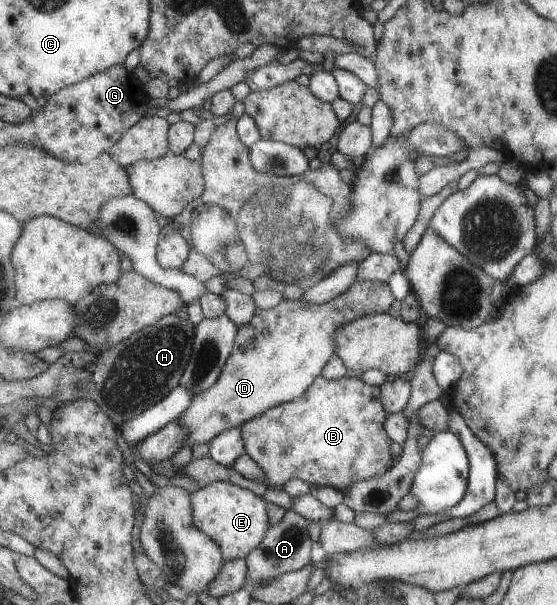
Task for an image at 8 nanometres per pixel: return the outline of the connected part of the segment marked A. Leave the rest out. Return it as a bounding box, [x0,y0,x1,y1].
[245,508,313,586]

